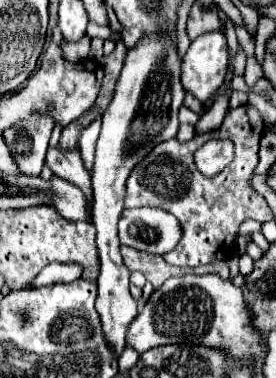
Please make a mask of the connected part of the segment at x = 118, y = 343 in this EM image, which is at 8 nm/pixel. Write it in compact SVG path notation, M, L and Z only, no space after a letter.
M164 33L156 37L142 37L124 59L122 73L116 83L116 93L112 103L102 115L102 131L96 145L96 159L92 167L92 187L94 187L94 227L96 245L100 255L100 277L98 277L98 299L96 311L100 313L104 337L116 357L126 347L128 325L138 315L138 303L128 291L130 271L124 269L120 255L120 239L116 233L116 223L124 209L124 185L134 169L160 141L174 139L178 133L178 109L184 101L184 89L180 83L180 57L176 51L176 37L168 39Z

